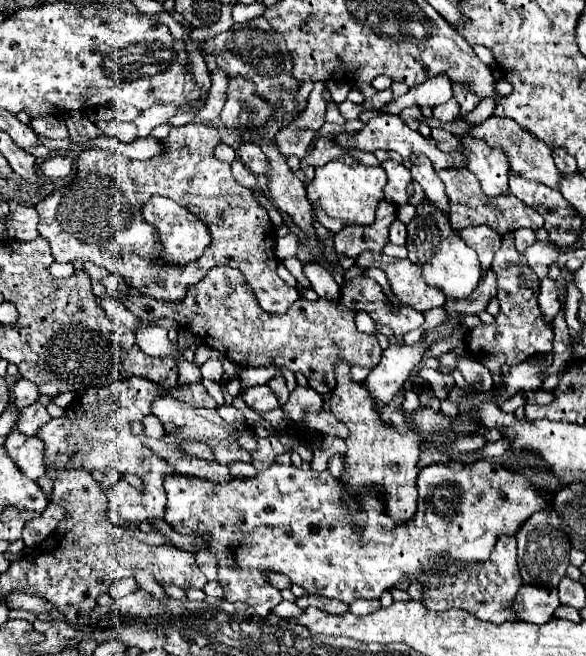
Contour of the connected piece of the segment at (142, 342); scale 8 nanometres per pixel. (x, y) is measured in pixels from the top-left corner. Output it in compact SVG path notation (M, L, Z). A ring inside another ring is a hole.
M154 326L154 328L146 328L146 330L138 330L136 340L138 340L138 346L142 348L142 352L146 352L150 356L178 358L178 342L168 340L168 332L164 328Z

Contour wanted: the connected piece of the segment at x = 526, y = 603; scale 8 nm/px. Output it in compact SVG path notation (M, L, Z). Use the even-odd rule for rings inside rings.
M524 584L514 602L520 620L532 624L546 624L558 606L560 600L556 588L536 588L534 584Z

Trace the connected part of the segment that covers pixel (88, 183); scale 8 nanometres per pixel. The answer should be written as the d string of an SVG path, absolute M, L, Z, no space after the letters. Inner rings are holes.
M190 122L182 128L172 128L162 142L164 152L150 160L128 160L104 150L78 154L78 170L72 182L36 204L40 214L38 232L48 238L54 260L90 262L108 272L120 272L132 288L164 302L182 300L186 288L202 280L210 268L232 266L242 270L266 312L284 314L300 298L300 292L276 274L276 228L266 210L252 198L252 190L232 178L230 164L214 158L214 148L220 144L218 128L206 122ZM152 196L174 200L208 226L212 244L200 260L184 268L156 268L152 264L150 256L156 256L160 242L156 230L150 228L140 212Z

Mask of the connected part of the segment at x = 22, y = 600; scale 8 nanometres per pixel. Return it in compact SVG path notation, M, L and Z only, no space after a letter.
M10 594L8 596L8 608L22 608L22 610L30 610L30 612L36 612L36 614L42 614L42 612L52 612L54 606L42 598L36 598L36 596L28 596L28 594Z

